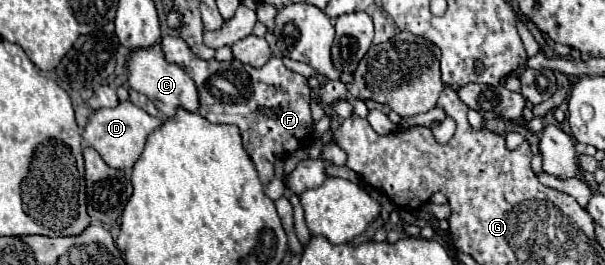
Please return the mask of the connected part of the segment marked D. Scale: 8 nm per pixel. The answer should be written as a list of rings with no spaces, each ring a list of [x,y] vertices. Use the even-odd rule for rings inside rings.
[[[119,102],[117,108],[99,108],[89,116],[87,126],[83,128],[83,138],[89,146],[93,146],[101,158],[111,166],[119,170],[131,170],[133,164],[139,160],[147,136],[161,126],[161,120],[155,116],[149,116],[145,110],[137,108],[135,104]]]

